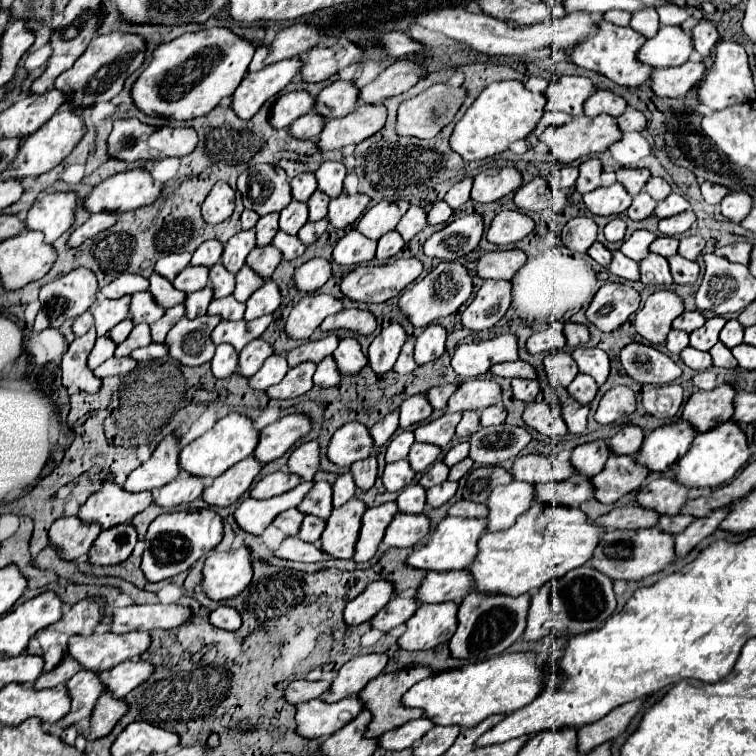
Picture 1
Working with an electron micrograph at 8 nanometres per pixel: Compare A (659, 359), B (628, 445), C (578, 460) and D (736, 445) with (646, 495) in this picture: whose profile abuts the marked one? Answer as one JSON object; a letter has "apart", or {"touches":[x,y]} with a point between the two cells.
{"A":"apart","B":"apart","C":"apart","D":{"touches":[683,483]}}

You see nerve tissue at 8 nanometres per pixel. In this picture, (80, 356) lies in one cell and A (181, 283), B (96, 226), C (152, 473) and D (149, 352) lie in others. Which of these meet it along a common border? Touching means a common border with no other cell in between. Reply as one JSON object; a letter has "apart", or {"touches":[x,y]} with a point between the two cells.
{"A":"apart","B":"apart","C":"apart","D":"apart"}

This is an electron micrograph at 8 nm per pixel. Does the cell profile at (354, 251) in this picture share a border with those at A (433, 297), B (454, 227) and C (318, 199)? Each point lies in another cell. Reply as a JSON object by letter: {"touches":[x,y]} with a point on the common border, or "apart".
{"A":"apart","B":"apart","C":"apart"}

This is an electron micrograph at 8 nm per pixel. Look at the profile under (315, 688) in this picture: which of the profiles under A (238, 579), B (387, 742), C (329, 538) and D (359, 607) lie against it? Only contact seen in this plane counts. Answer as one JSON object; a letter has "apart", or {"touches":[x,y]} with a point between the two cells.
{"A":"apart","B":"apart","C":"apart","D":"apart"}

